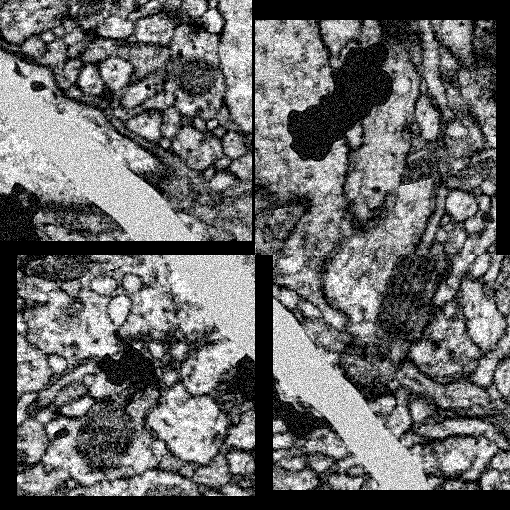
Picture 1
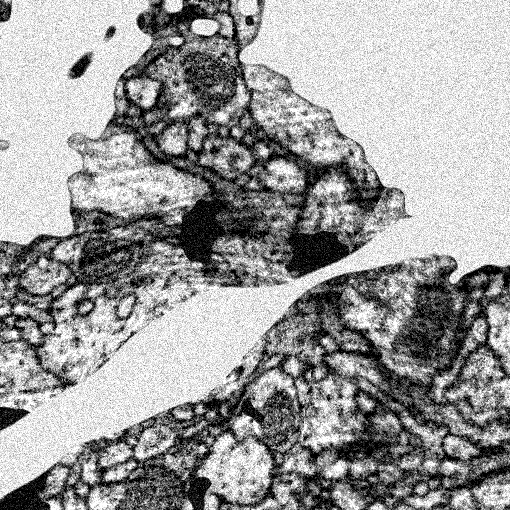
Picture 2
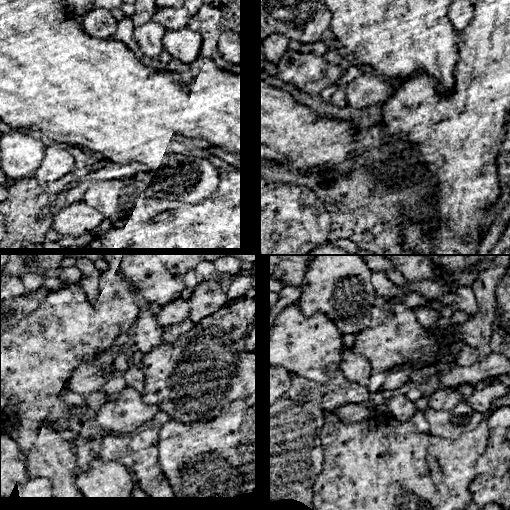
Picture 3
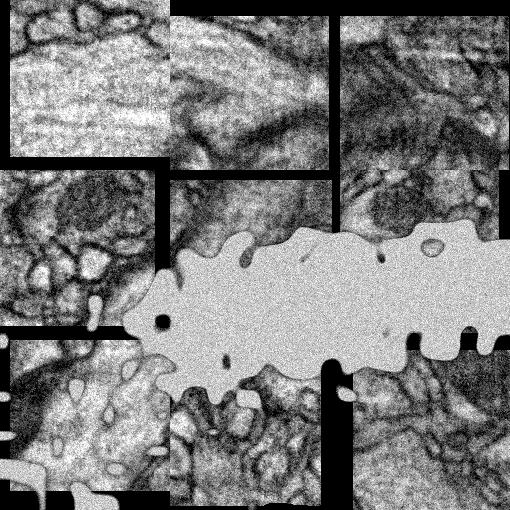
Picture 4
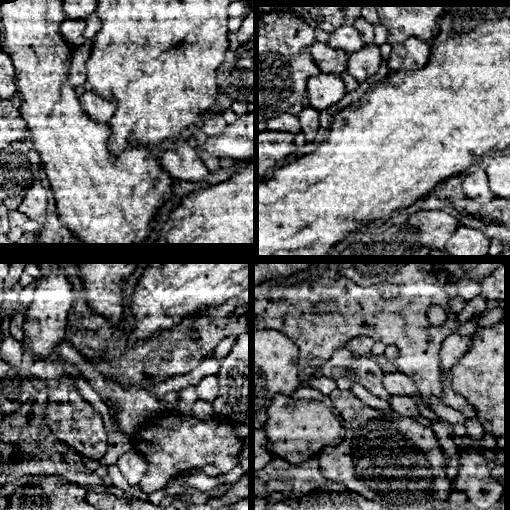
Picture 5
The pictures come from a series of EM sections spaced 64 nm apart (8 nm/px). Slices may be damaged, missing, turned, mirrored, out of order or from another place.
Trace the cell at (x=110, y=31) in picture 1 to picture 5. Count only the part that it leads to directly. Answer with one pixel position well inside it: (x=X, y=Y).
(x=346, y=37)

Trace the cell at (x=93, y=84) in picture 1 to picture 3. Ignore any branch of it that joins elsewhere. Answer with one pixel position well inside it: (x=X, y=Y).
(x=149, y=35)

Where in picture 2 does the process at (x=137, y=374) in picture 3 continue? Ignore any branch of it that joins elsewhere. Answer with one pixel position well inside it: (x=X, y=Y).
(x=75, y=508)

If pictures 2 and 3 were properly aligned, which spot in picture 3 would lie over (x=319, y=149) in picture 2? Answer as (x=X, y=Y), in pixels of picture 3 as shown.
(x=400, y=68)

